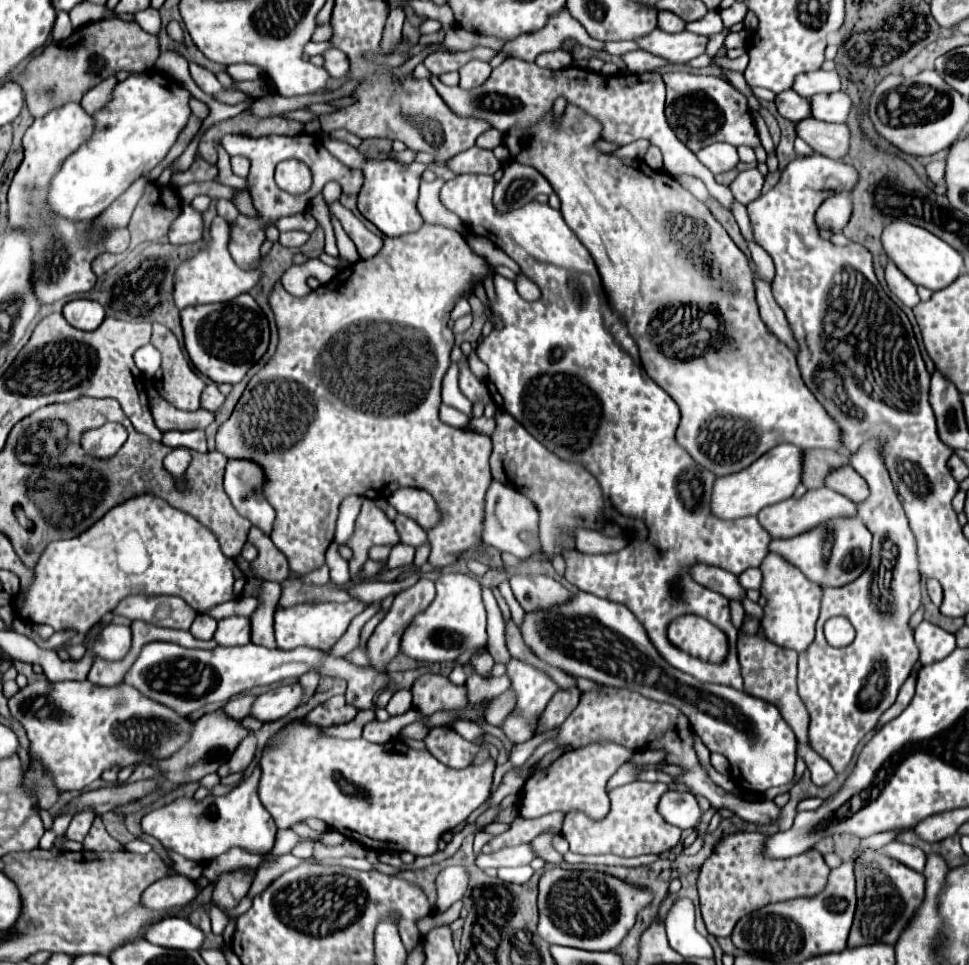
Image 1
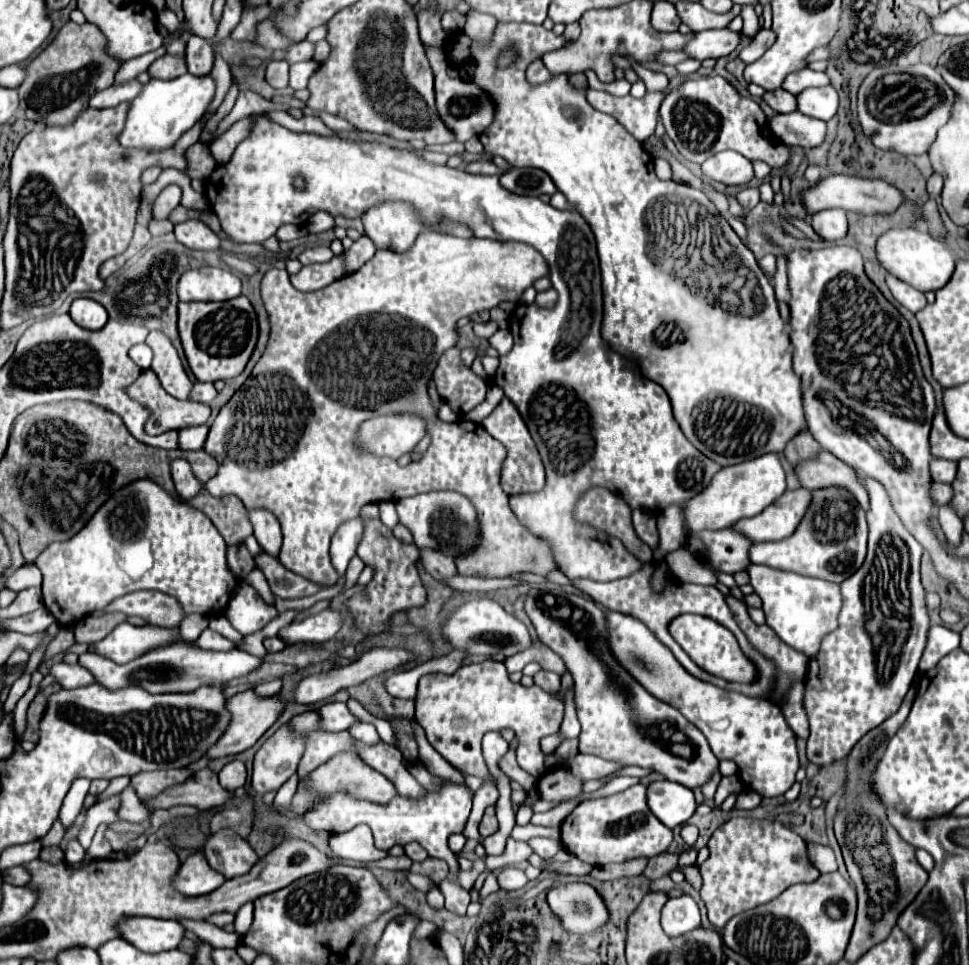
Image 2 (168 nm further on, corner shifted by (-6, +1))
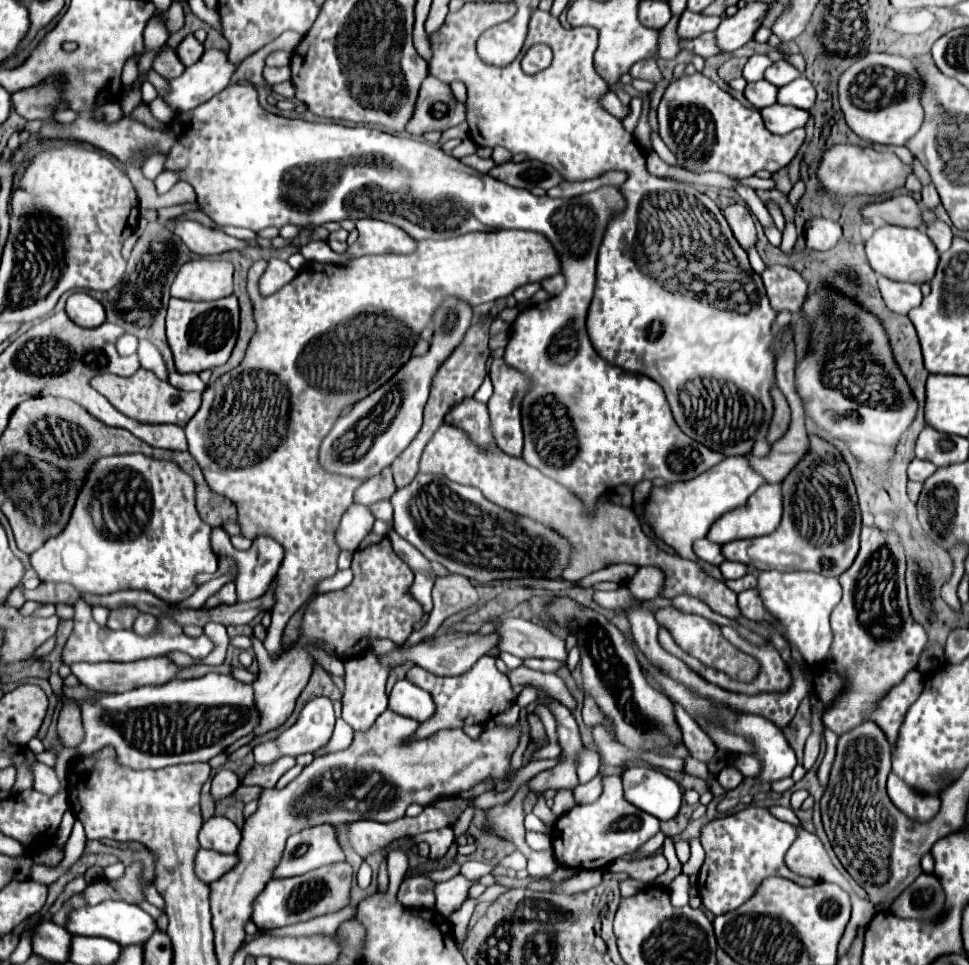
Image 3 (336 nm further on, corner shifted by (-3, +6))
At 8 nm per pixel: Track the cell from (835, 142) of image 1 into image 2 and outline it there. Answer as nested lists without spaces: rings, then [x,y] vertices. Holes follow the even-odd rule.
[[[799,111],[769,117],[769,127],[785,145],[797,145],[803,149],[821,145],[825,137],[825,121],[807,117]]]

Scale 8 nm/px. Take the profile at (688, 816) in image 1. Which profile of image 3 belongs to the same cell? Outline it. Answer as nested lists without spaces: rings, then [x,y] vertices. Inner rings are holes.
[[[632,766],[624,772],[624,796],[658,820],[672,820],[682,806],[682,788],[676,780],[650,766]]]

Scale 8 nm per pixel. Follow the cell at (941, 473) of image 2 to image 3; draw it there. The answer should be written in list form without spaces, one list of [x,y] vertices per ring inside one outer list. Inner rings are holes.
[[[914,458],[908,466],[908,478],[910,480],[920,480],[924,482],[926,478],[930,478],[932,474],[936,472],[936,466],[930,464],[928,460],[920,460],[920,458]]]

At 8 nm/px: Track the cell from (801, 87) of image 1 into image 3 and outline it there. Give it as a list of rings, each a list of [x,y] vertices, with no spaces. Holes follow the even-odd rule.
[[[774,62],[772,64],[772,68],[768,68],[768,72],[766,72],[766,80],[768,82],[772,82],[774,86],[784,86],[784,84],[790,84],[792,80],[796,80],[798,76],[802,76],[802,72],[798,72],[790,62]]]

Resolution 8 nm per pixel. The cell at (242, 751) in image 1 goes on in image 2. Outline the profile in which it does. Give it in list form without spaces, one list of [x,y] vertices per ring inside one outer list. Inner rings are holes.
[[[231,761],[227,763],[221,773],[219,773],[219,783],[221,787],[229,789],[229,791],[235,791],[237,787],[243,787],[245,785],[245,779],[247,779],[247,769],[241,761]]]

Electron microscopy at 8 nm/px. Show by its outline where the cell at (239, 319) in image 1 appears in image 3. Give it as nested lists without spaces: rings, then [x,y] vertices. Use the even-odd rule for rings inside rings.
[[[234,294],[212,302],[170,298],[166,316],[166,336],[174,352],[176,368],[182,374],[188,372],[200,374],[202,370],[214,370],[218,366],[224,366],[236,346],[238,328],[240,328],[240,308],[238,298]]]

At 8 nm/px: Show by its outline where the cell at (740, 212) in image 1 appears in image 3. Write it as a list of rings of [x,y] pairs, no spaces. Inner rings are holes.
[[[772,264],[764,268],[762,280],[772,308],[776,308],[778,312],[790,310],[792,314],[798,314],[800,304],[804,302],[804,296],[808,292],[808,284],[796,270],[782,264]]]

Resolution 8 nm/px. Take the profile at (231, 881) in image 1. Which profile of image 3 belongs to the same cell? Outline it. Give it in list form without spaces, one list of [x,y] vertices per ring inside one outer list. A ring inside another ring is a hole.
[[[212,816],[202,824],[198,842],[202,848],[216,850],[220,854],[234,854],[240,844],[240,830],[236,824],[224,816]]]

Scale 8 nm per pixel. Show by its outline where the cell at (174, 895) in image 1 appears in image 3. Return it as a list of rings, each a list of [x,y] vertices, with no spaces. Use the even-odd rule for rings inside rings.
[[[200,848],[196,854],[196,876],[204,882],[204,884],[212,884],[214,880],[218,880],[222,874],[226,874],[232,866],[236,864],[236,854],[232,856],[224,856],[220,852],[212,852],[212,850],[204,850]]]

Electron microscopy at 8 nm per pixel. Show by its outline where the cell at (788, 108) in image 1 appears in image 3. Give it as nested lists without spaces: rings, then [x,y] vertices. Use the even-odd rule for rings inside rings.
[[[758,80],[756,84],[748,84],[746,90],[744,90],[744,96],[748,98],[748,102],[754,106],[754,108],[766,108],[766,106],[772,106],[776,104],[776,96],[778,96],[778,88],[766,80]]]

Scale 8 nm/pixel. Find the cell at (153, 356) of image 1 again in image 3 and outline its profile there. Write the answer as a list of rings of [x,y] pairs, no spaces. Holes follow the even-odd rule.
[[[124,334],[124,336],[118,340],[116,348],[118,348],[118,354],[120,354],[120,356],[136,354],[136,350],[138,350],[138,338],[136,338],[134,334]]]

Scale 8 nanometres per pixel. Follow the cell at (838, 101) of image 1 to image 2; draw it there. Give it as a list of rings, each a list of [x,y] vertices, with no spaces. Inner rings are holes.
[[[831,85],[803,89],[803,93],[797,95],[797,111],[821,121],[829,121],[837,113],[837,105],[839,97]]]

